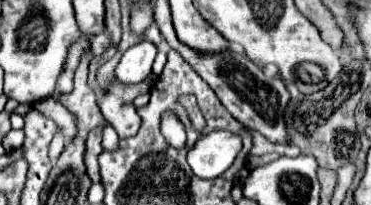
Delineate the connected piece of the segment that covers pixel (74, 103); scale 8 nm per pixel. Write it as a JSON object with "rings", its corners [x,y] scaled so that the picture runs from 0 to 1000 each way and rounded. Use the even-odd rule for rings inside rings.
{"rings":[[[232,239],[232,268],[221,268],[221,307],[210,317],[210,337],[199,356],[199,434],[194,434],[194,454],[178,454],[178,463],[156,473],[156,493],[173,522],[183,522],[210,580],[221,580],[221,639],[226,649],[237,649],[253,620],[270,620],[280,600],[280,561],[264,532],[259,463],[232,405],[237,307],[248,298],[248,278],[253,278],[248,239]]]}

